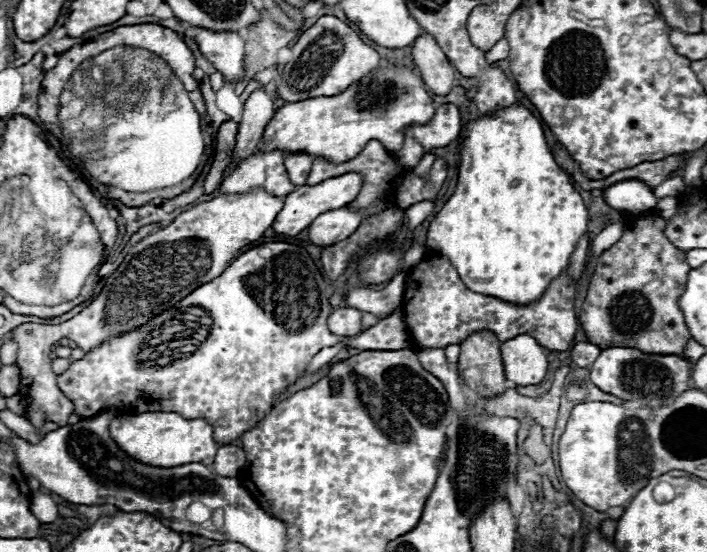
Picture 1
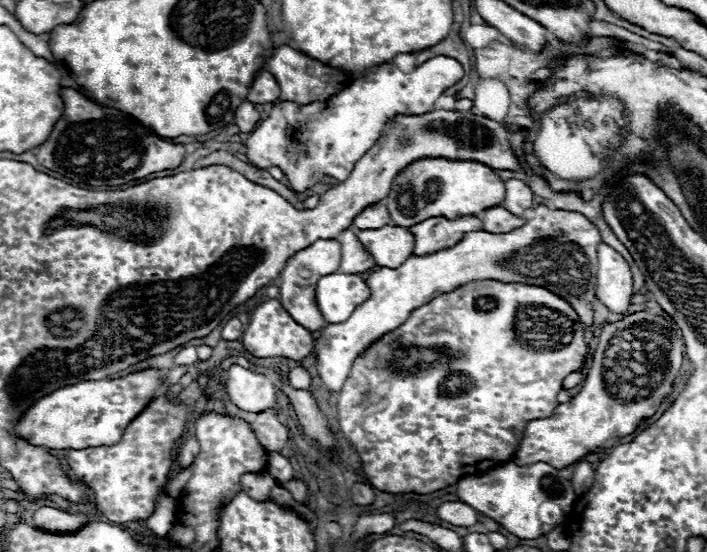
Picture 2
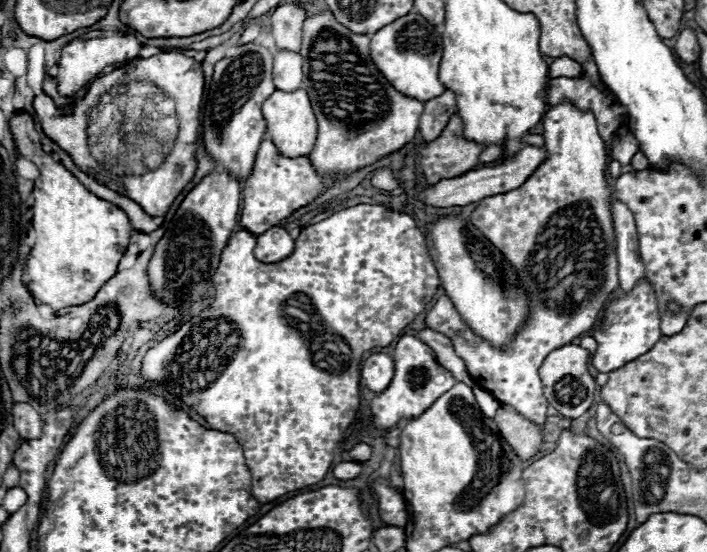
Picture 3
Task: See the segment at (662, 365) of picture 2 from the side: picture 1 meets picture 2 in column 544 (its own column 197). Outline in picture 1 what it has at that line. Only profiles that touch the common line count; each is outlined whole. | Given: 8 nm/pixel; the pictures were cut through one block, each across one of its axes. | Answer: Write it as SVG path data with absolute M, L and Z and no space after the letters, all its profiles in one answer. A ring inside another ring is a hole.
M142 412L142 414L124 414L118 416L112 424L110 424L110 434L112 438L120 444L120 448L124 448L124 452L128 452L130 456L136 456L136 460L144 460L144 464L192 464L192 462L200 462L206 466L212 466L218 444L214 442L212 436L212 424L204 418L184 418L178 412Z

